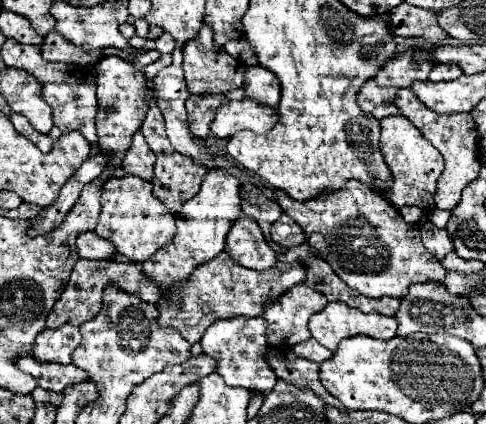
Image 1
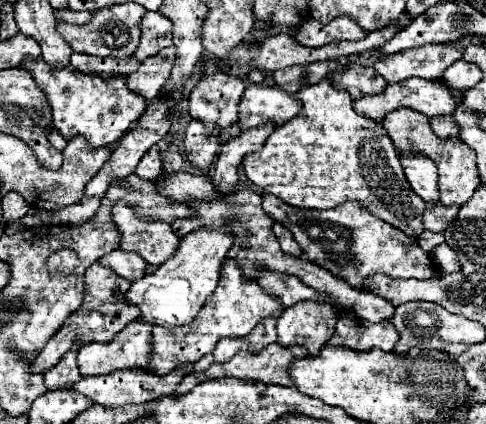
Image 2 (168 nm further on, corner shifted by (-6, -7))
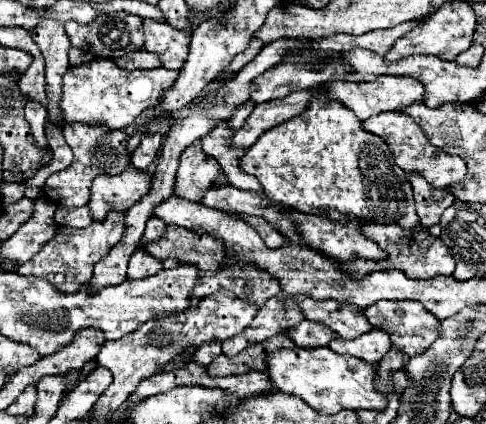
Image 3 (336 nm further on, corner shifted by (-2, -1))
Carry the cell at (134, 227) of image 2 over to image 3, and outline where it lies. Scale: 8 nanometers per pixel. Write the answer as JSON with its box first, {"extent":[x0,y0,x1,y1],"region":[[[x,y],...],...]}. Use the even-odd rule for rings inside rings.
{"extent":[142,217,166,241],"region":[[[150,217],[142,241],[158,241],[164,235],[164,231],[166,231],[166,223],[160,217]]]}

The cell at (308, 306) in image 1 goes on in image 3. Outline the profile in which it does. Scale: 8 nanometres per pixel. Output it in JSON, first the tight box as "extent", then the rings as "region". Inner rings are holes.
{"extent":[286,319,338,349],"region":[[[304,319],[296,329],[288,329],[286,333],[292,337],[292,341],[294,341],[298,347],[304,347],[304,349],[328,347],[328,343],[338,337],[338,335],[332,333],[332,329],[328,329],[326,325],[320,325],[320,323],[316,323],[316,321],[308,321],[308,319]]]}

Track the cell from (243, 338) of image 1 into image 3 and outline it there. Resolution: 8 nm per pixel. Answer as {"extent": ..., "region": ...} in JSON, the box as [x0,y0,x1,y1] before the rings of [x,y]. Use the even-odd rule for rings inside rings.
{"extent":[222,299,304,357],"region":[[[268,299],[264,307],[258,309],[256,317],[252,319],[252,325],[244,329],[244,333],[238,333],[236,337],[230,337],[228,341],[222,341],[224,355],[232,357],[246,349],[248,345],[266,341],[270,335],[284,333],[292,327],[296,327],[304,319],[302,309],[298,307],[298,301],[294,299]]]}

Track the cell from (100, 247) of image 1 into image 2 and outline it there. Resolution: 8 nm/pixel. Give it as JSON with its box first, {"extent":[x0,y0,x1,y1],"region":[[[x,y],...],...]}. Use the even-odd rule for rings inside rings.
{"extent":[98,251,146,281],"region":[[[110,251],[108,255],[100,257],[98,263],[104,263],[104,267],[110,267],[114,273],[122,275],[128,281],[136,281],[144,277],[146,263],[140,259],[140,255],[128,255],[126,251]]]}

